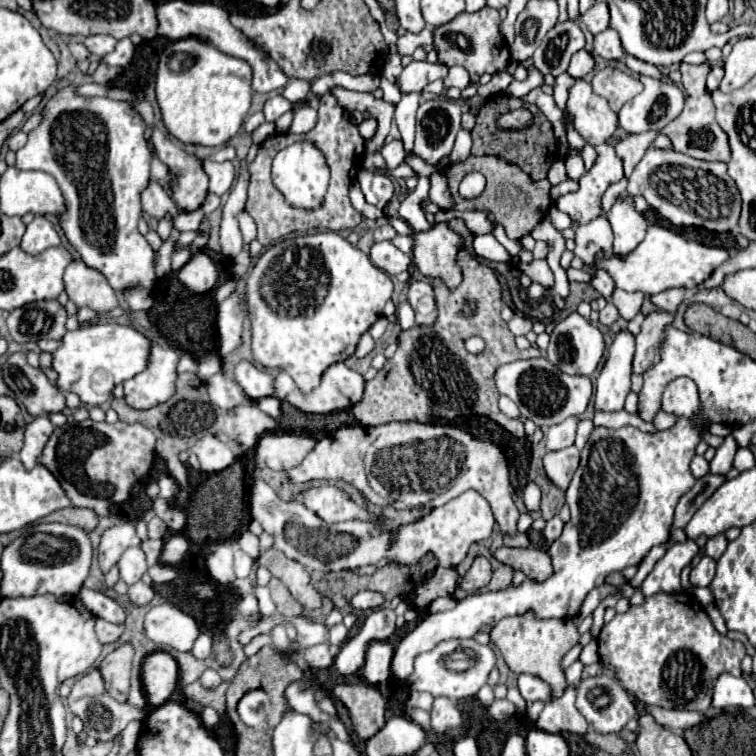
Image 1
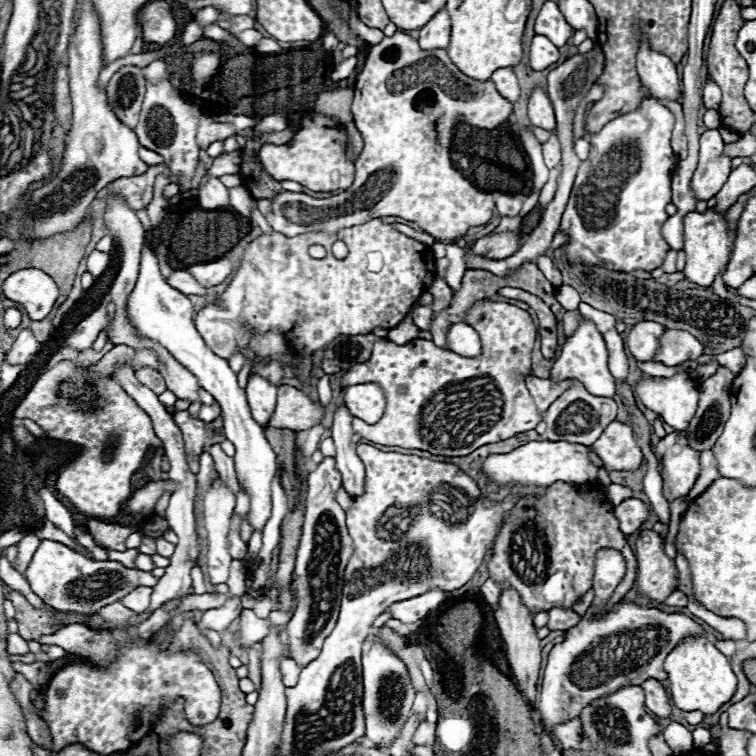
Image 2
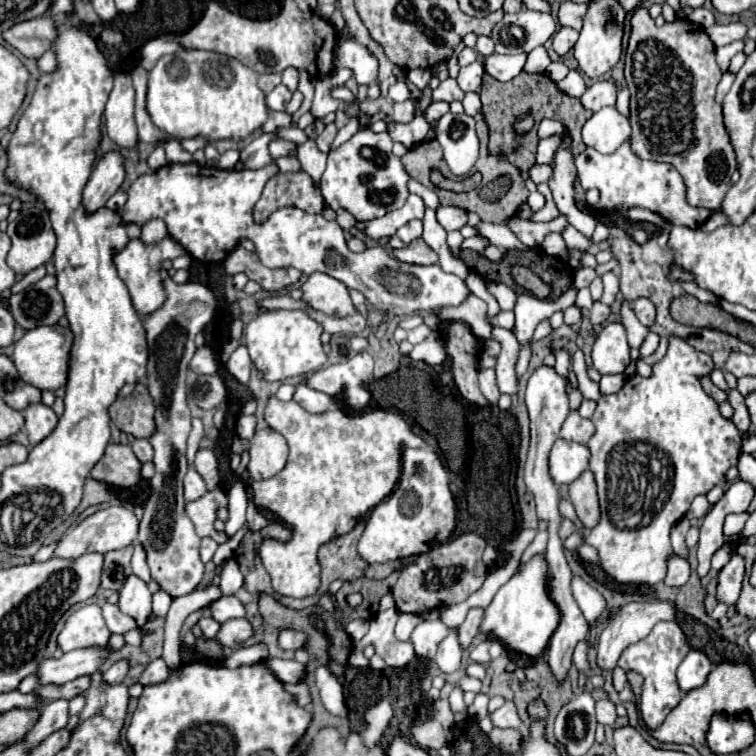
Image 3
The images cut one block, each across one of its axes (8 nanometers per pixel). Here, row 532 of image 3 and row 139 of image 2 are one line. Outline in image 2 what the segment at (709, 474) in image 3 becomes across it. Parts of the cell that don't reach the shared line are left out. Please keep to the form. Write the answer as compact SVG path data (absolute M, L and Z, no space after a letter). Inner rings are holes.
M656 98L642 100L640 108L630 114L622 114L610 120L600 132L588 136L590 156L580 164L580 170L574 180L574 188L564 210L560 230L568 234L568 242L564 244L568 260L572 264L588 264L602 266L608 270L656 270L670 246L664 242L660 230L668 220L666 204L670 202L670 178L678 164L672 148L670 134L674 126L674 114Z

